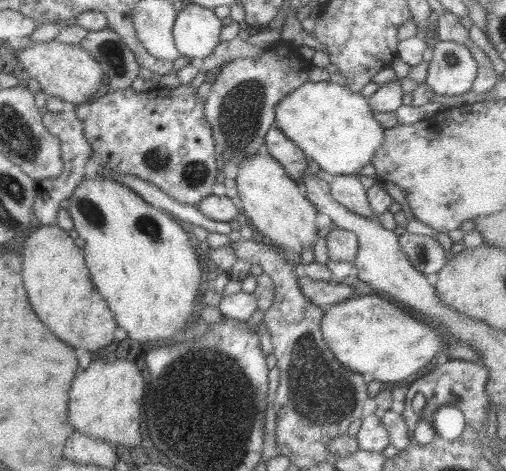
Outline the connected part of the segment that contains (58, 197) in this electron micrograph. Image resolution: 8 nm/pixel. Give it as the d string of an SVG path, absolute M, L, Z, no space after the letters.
M66 103L58 113L42 111L41 120L48 133L59 139L59 154L62 160L62 169L58 177L43 179L36 182L36 197L32 203L33 214L42 226L56 226L56 212L62 199L68 199L72 192L83 180L84 165L91 159L93 149L83 136L82 120L74 114L76 106Z

